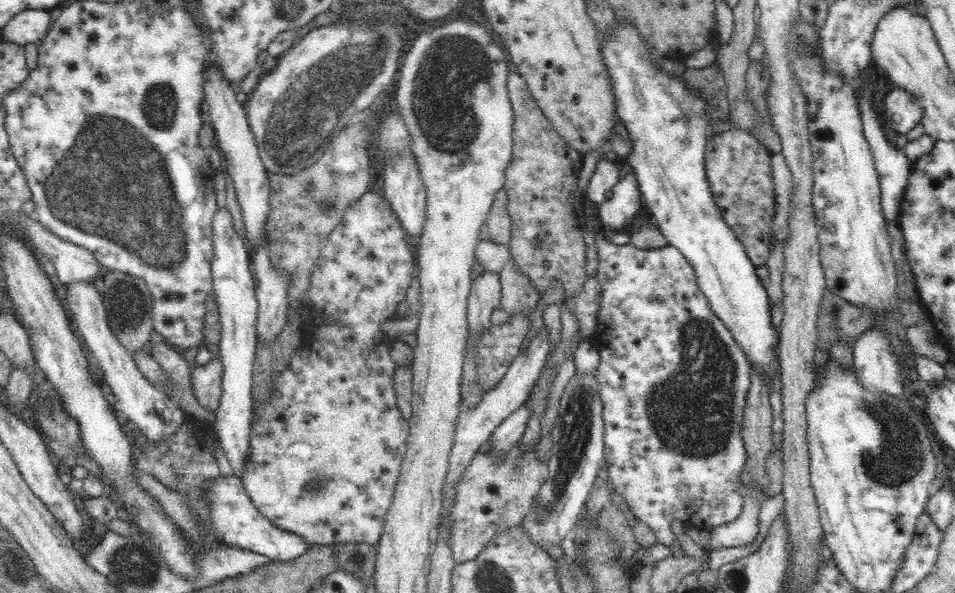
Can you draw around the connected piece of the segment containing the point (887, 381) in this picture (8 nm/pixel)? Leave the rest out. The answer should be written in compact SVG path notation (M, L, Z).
M874 326L864 335L861 335L853 345L853 371L857 380L864 388L873 388L878 392L885 392L890 396L900 396L904 390L905 378L902 376L899 358L893 353L893 346L886 335Z

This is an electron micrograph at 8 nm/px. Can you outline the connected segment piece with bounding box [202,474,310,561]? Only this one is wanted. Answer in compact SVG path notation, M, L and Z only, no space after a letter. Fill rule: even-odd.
M219 475L214 480L204 482L206 494L204 499L210 509L210 524L206 524L209 531L216 533L216 543L232 547L248 549L252 552L271 558L272 561L296 560L298 556L306 554L309 550L309 544L290 531L274 526L253 504L248 496L242 479L236 475Z

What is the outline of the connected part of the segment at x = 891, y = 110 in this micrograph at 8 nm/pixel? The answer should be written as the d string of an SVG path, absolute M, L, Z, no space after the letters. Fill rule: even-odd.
M894 85L889 91L883 113L886 114L890 128L900 134L911 132L923 119L922 109L906 90Z

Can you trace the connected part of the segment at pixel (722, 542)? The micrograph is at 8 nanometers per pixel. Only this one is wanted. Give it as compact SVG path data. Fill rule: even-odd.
M750 483L743 490L743 507L736 520L716 526L710 531L711 549L720 547L732 548L732 546L746 546L754 542L758 534L758 514L760 505L764 500L764 494L756 487L756 483Z

